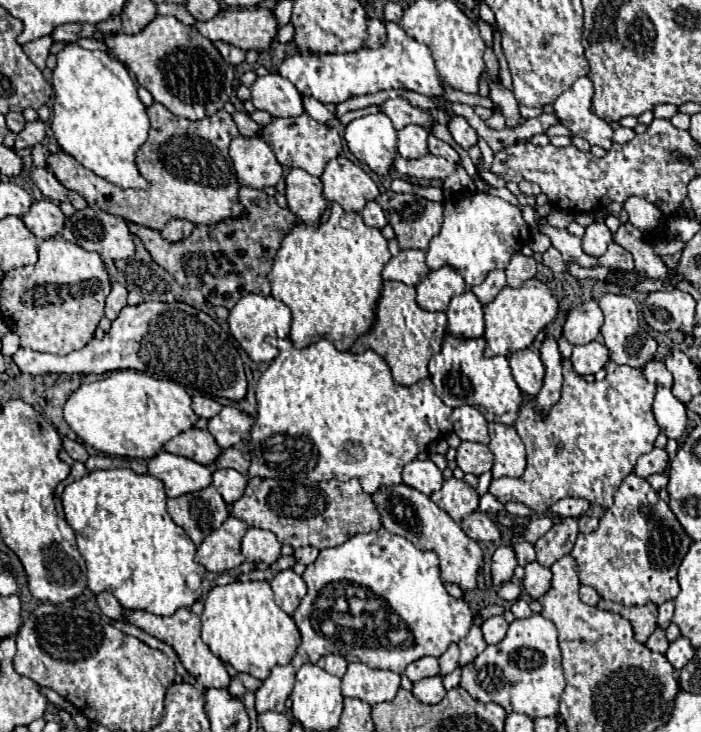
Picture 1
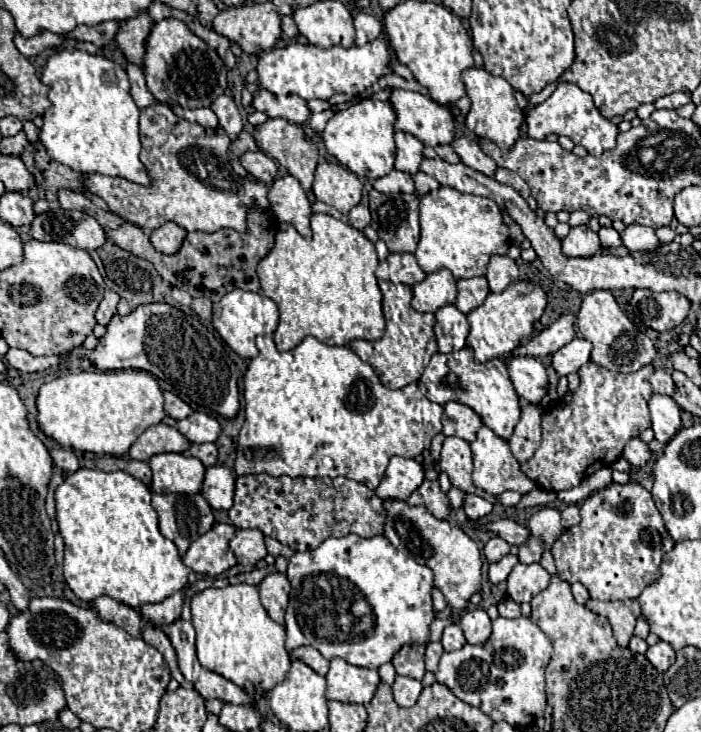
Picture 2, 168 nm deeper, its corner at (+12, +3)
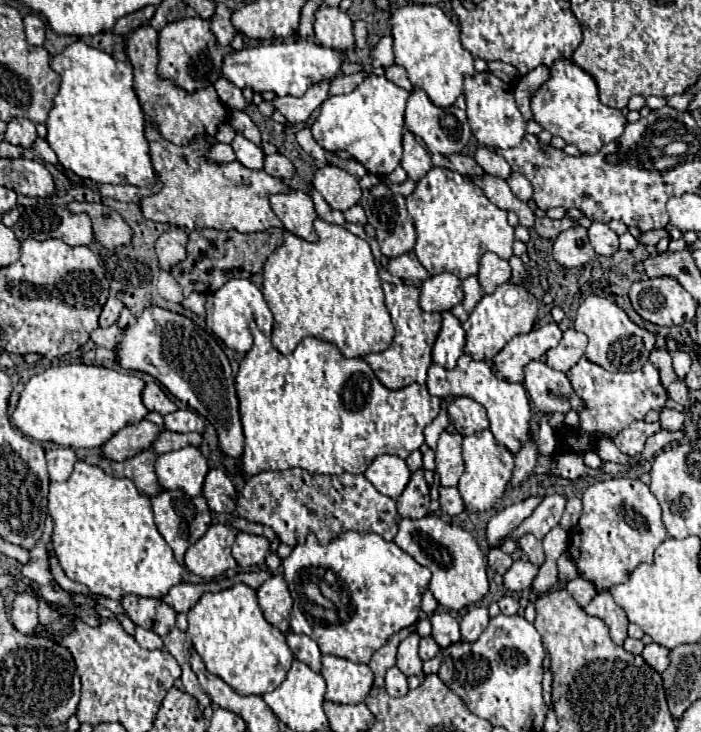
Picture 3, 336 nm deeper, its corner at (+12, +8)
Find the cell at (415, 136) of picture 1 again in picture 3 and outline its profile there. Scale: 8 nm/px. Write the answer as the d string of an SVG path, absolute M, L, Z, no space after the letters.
M404 132L402 146L404 146L402 168L406 170L408 178L420 180L432 168L432 160L430 160L428 150L422 144L416 142L416 138L414 138L412 132Z

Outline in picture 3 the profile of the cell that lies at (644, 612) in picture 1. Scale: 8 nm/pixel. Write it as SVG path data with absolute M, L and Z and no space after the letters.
M608 590L604 592L598 592L590 604L584 606L584 610L590 614L590 616L596 616L600 620L604 620L610 628L610 638L616 642L616 644L624 644L624 640L628 638L626 634L626 628L628 628L628 618L626 618L626 612L622 606L618 606L612 598L612 594Z

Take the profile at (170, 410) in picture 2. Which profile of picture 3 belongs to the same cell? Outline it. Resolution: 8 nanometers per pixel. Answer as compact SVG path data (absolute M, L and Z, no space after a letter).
M156 382L146 384L146 388L144 388L144 404L146 404L148 410L160 412L162 416L178 410L178 406L168 398L168 394L164 394L164 390Z

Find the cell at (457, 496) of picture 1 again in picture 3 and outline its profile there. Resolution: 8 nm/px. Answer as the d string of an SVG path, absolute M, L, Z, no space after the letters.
M416 470L402 492L402 496L396 500L398 504L398 514L400 516L412 516L412 518L422 518L428 514L430 508L430 488L424 480L424 470Z

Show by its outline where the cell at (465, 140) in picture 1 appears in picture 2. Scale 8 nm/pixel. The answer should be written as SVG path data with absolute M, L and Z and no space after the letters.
M458 137L456 141L452 141L452 147L460 155L464 165L468 165L468 167L472 167L476 171L482 171L484 175L490 175L490 177L496 173L496 169L498 169L496 163L470 137Z

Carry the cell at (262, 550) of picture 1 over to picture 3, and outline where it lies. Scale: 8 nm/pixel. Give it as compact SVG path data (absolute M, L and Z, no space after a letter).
M238 532L232 546L232 556L242 568L246 568L254 564L264 564L268 550L270 550L270 542L264 536Z

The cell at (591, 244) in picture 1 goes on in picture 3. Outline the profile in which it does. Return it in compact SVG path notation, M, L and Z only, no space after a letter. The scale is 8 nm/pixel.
M574 226L560 232L554 242L554 258L564 268L586 266L594 258L594 248L588 242L586 228Z

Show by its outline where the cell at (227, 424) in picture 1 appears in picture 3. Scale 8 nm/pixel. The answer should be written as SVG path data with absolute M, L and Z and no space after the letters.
M176 410L164 416L164 428L170 432L204 432L204 420L194 410Z

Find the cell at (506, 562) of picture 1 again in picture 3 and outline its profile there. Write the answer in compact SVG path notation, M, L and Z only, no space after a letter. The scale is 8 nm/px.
M528 498L524 502L518 502L518 504L512 504L508 508L504 508L502 512L498 512L496 516L492 516L492 520L488 522L488 530L486 530L486 538L488 538L488 544L490 548L498 548L504 538L514 532L522 520L526 520L534 508L540 504L542 498Z

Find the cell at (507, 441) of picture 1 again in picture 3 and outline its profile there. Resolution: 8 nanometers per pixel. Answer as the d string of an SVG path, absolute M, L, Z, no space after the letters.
M482 430L476 432L472 436L464 436L464 464L466 470L460 478L458 490L464 498L464 504L468 510L474 512L482 512L488 510L496 504L496 500L504 494L510 478L512 478L512 470L514 470L514 454L500 442L496 442L496 438L492 436L490 430Z

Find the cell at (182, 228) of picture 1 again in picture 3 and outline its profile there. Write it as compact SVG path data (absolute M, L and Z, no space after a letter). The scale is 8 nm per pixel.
M172 228L160 234L160 238L156 240L156 256L160 260L162 270L170 270L174 264L184 260L186 242L188 242L188 234L186 230L180 228Z

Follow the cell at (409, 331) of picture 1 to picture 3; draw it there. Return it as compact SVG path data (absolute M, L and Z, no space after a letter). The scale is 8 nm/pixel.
M382 282L382 286L384 286L384 294L386 294L386 308L392 316L392 324L396 328L396 334L394 334L390 348L386 348L384 352L366 354L364 360L370 364L370 368L378 376L378 380L390 390L404 388L412 382L424 384L426 382L426 370L432 362L432 346L434 346L436 336L440 332L442 316L438 312L426 314L418 306L420 290L416 286L404 284L404 282Z

